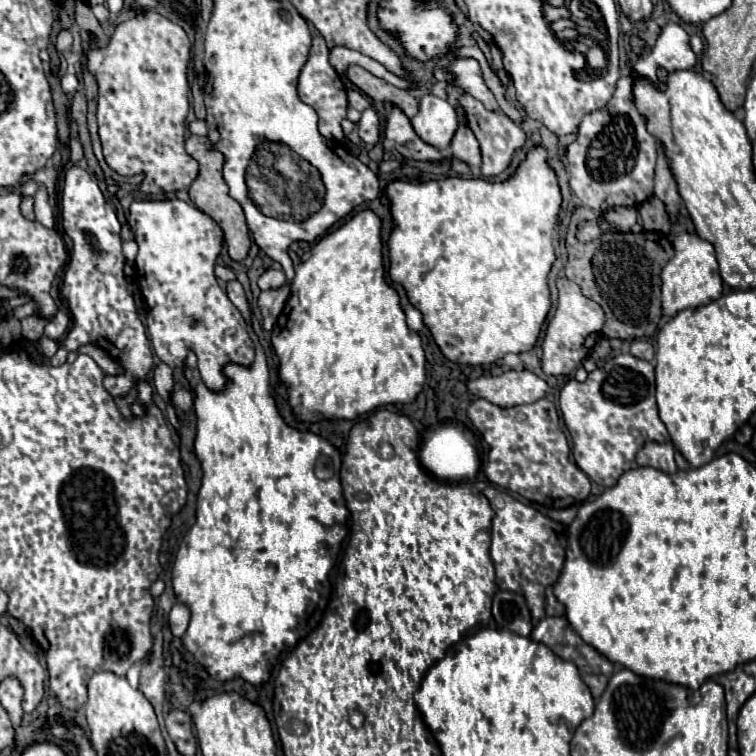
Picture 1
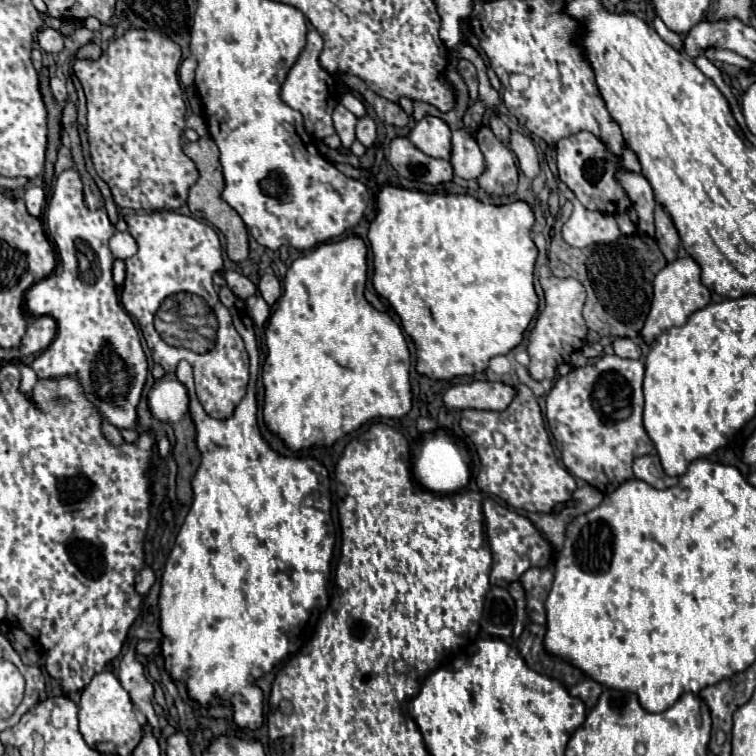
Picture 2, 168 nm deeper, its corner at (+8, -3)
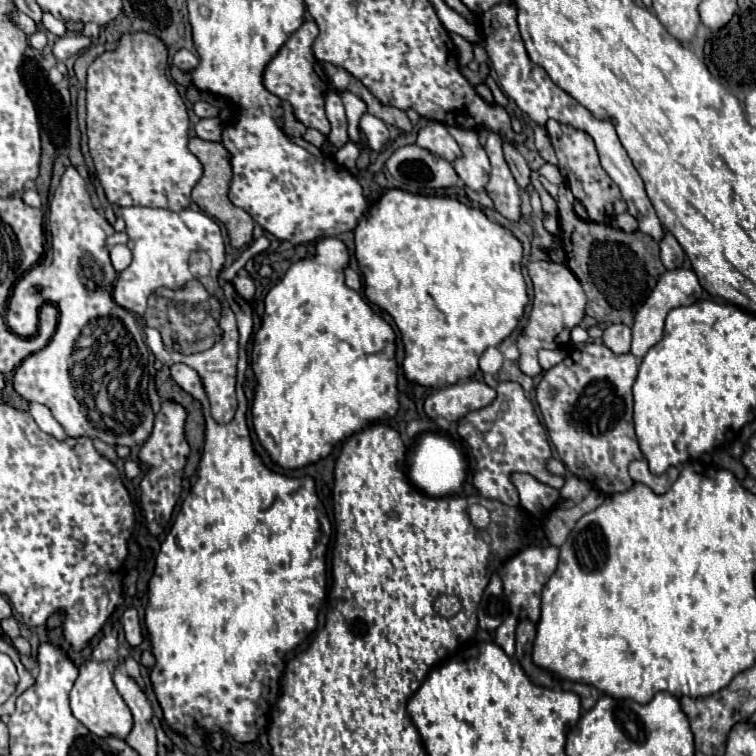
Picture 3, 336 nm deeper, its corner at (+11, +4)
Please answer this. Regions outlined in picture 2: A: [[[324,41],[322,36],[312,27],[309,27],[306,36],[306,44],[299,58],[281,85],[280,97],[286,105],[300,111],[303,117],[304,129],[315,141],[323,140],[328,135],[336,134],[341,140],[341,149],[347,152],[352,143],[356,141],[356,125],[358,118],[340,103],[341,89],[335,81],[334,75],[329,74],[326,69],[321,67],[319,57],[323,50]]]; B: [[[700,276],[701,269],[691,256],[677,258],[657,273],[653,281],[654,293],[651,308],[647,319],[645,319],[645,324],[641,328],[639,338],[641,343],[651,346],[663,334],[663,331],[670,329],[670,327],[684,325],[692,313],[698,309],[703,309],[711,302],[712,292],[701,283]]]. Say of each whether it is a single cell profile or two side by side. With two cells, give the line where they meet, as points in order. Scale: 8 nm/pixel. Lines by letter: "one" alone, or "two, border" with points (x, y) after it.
A: two, border (339, 103), (334, 107), (331, 114), (331, 120), (336, 133)
B: one

